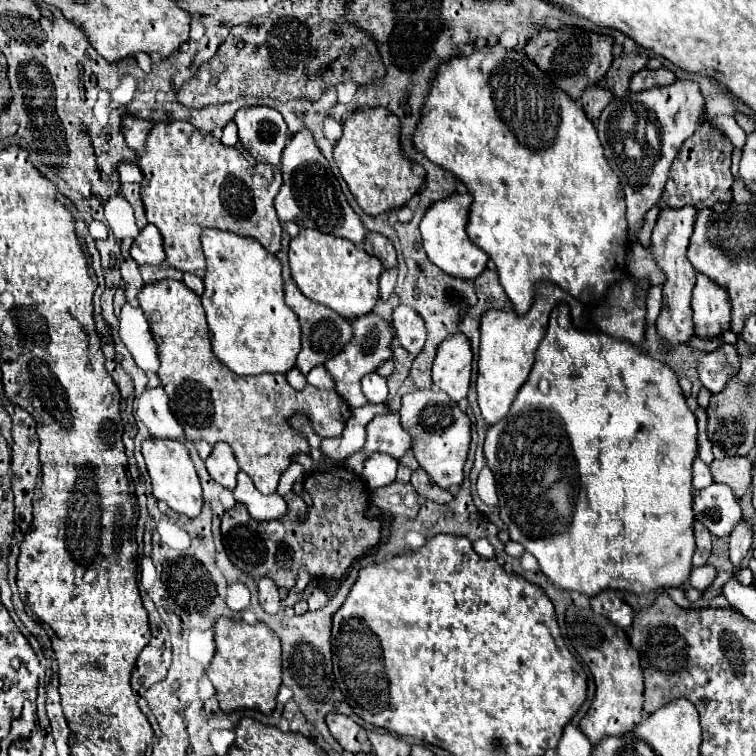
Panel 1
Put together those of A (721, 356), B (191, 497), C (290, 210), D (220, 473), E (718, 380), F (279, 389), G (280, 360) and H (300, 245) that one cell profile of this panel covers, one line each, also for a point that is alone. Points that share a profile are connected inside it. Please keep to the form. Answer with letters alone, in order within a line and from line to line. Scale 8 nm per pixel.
A E
B
C
D
F
G
H

